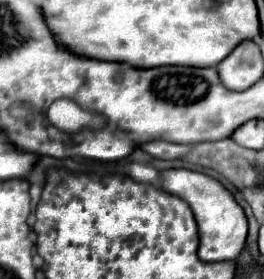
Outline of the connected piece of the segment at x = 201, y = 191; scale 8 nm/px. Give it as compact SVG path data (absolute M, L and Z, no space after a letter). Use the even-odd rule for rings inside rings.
M166 170L162 172L162 188L182 200L186 200L194 212L194 218L198 222L200 232L200 248L198 258L202 262L222 262L232 260L232 256L238 256L244 248L246 234L248 234L248 222L244 216L244 210L236 204L234 196L214 178L192 172L192 170Z

